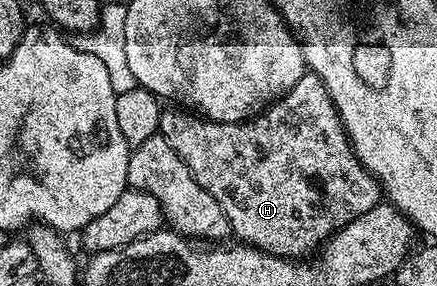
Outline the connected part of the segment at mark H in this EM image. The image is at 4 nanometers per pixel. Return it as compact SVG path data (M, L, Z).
M306 73L283 98L244 123L217 123L185 109L173 110L177 111L162 110L160 135L179 153L191 177L219 201L230 232L248 246L301 261L312 256L339 229L382 202L380 183L353 151L341 115L318 75Z

